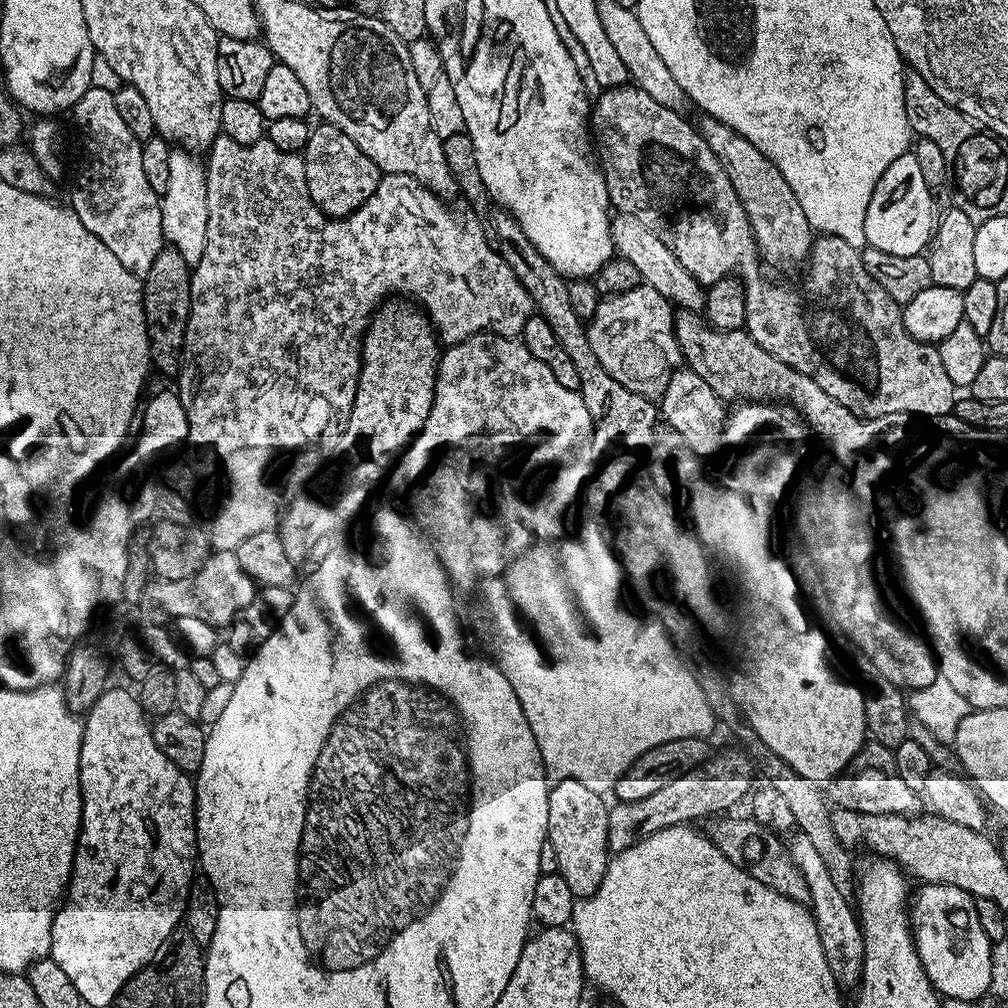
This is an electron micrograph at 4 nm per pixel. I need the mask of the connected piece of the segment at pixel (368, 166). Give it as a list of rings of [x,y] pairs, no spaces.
[[[317,123],[308,133],[308,141],[302,153],[304,181],[310,198],[328,216],[343,218],[358,210],[378,190],[382,179],[380,167],[334,124]]]

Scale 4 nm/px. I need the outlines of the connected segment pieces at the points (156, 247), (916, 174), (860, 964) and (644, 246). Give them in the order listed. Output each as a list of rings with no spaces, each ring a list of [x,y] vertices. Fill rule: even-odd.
[[[93,86],[78,98],[78,102],[71,108],[70,117],[76,123],[76,132],[80,135],[80,169],[72,180],[72,201],[70,207],[78,214],[82,226],[103,242],[118,262],[130,270],[138,278],[145,276],[154,266],[154,258],[158,256],[161,249],[166,245],[162,234],[162,210],[160,209],[160,196],[150,190],[150,182],[146,182],[146,173],[142,171],[141,141],[130,134],[126,122],[118,115],[114,106],[114,98],[109,89]]]
[[[909,150],[894,158],[894,162],[886,166],[886,174],[878,178],[878,186],[874,186],[874,194],[866,210],[864,229],[867,247],[886,250],[886,254],[921,255],[934,235],[932,196],[933,189],[928,188],[926,178],[922,178],[915,151]]]
[[[796,830],[787,837],[787,840],[788,856],[802,874],[808,887],[808,904],[816,923],[818,938],[822,942],[822,954],[826,954],[826,962],[830,966],[830,974],[841,989],[855,989],[860,983],[860,975],[864,972],[864,936],[860,933],[857,913],[853,905],[848,904],[837,892],[825,863],[814,850],[813,843],[806,838],[806,834]]]
[[[612,216],[612,247],[615,255],[632,263],[638,269],[641,281],[658,290],[658,294],[662,294],[662,298],[666,298],[669,304],[685,312],[699,313],[703,309],[705,285],[690,270],[686,270],[686,266],[682,266],[682,262],[674,258],[670,246],[666,246],[666,242],[662,242],[662,238],[658,238],[652,228],[638,222],[636,216]]]

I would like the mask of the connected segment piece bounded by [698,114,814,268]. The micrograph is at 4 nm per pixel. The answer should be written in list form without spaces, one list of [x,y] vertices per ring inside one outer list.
[[[707,114],[699,118],[699,134],[718,158],[722,170],[726,170],[726,178],[730,178],[730,186],[734,186],[734,194],[738,194],[746,210],[759,255],[776,268],[803,265],[812,250],[814,230],[802,211],[798,194],[794,194],[794,190],[790,190],[790,182],[782,178],[782,170],[778,170],[778,166],[774,166],[774,162],[770,162],[770,158],[766,158],[758,146],[754,146],[754,142],[742,138],[742,134],[726,126],[726,122]]]

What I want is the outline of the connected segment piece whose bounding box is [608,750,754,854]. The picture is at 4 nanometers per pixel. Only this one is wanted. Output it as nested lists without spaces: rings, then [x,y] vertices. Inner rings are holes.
[[[743,750],[736,752],[713,751],[694,770],[666,782],[662,790],[650,794],[650,798],[638,798],[638,802],[625,800],[613,803],[608,810],[608,851],[615,854],[626,850],[629,844],[654,834],[663,828],[679,828],[691,825],[702,816],[715,818],[727,813],[740,799],[749,795],[753,787],[754,768]]]

